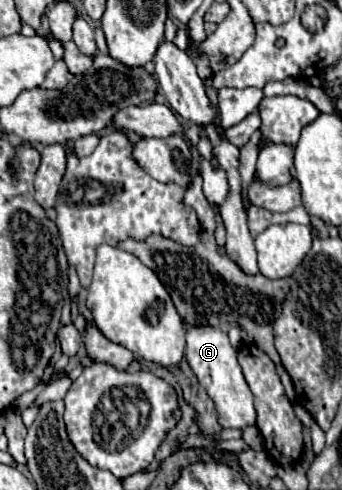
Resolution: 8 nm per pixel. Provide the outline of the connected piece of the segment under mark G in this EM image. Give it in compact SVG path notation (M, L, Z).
M186 326L186 358L196 374L198 382L206 388L210 398L216 402L220 424L224 428L246 428L248 424L256 424L256 410L252 406L252 392L244 380L242 368L236 360L236 348L230 344L228 334L216 326Z

